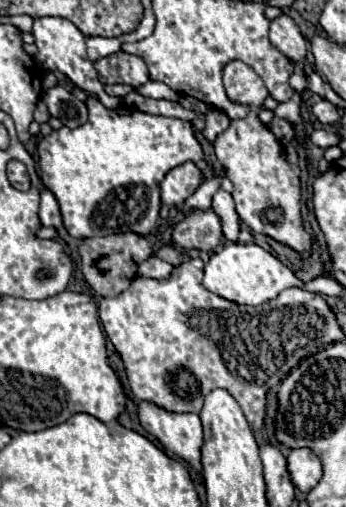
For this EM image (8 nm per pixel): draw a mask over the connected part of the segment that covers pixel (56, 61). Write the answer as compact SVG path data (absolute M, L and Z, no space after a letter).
M39 17L33 23L33 35L35 35L35 45L39 49L37 61L41 63L41 67L45 67L47 71L65 73L75 83L75 87L79 87L79 89L87 91L89 95L97 97L107 109L117 109L121 105L121 99L109 97L105 93L105 87L99 81L99 75L97 75L97 71L93 67L93 61L85 53L85 35L69 19L63 19L63 17Z

